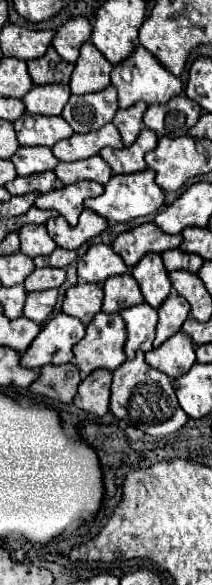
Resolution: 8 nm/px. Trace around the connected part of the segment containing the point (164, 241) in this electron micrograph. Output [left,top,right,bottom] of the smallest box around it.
[112,224,182,268]

